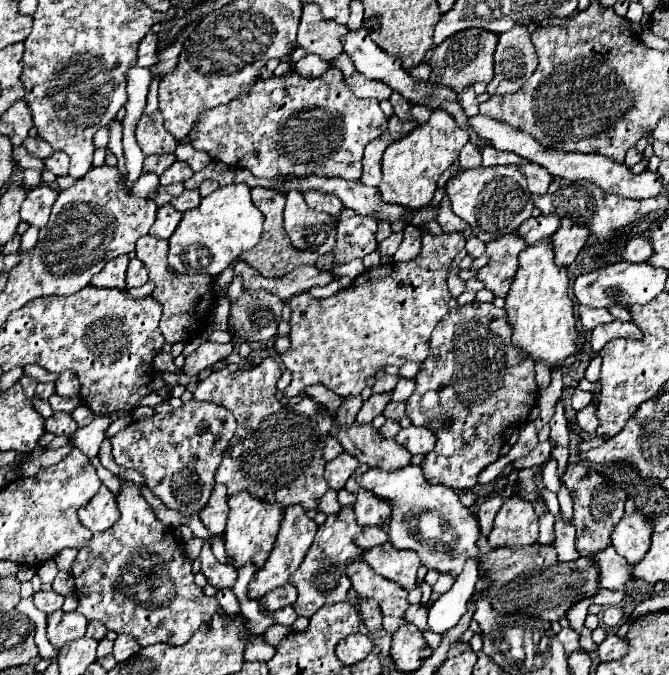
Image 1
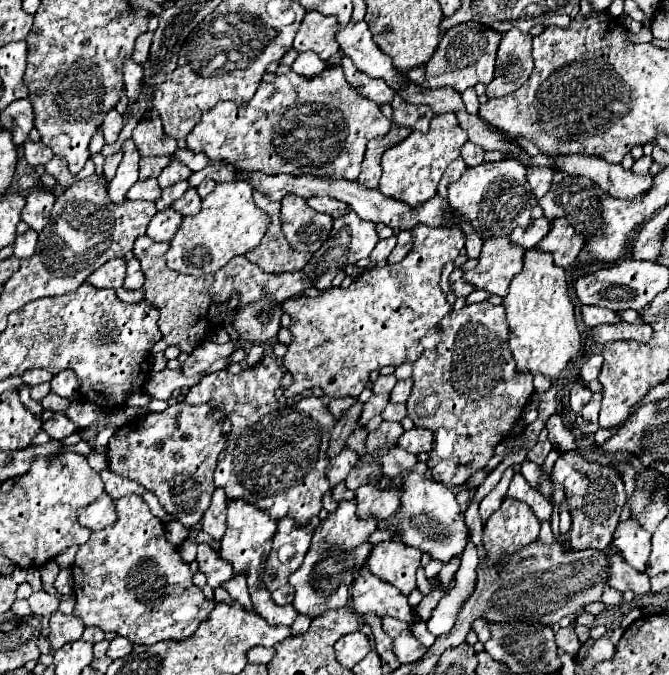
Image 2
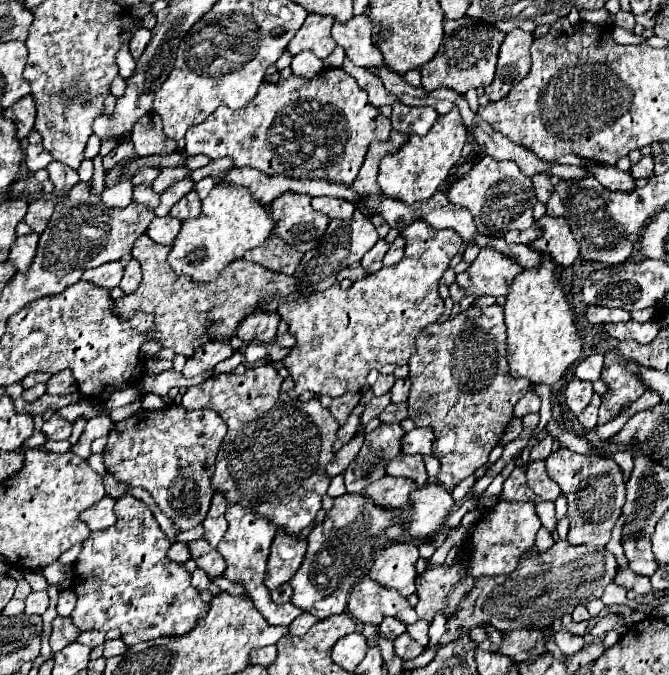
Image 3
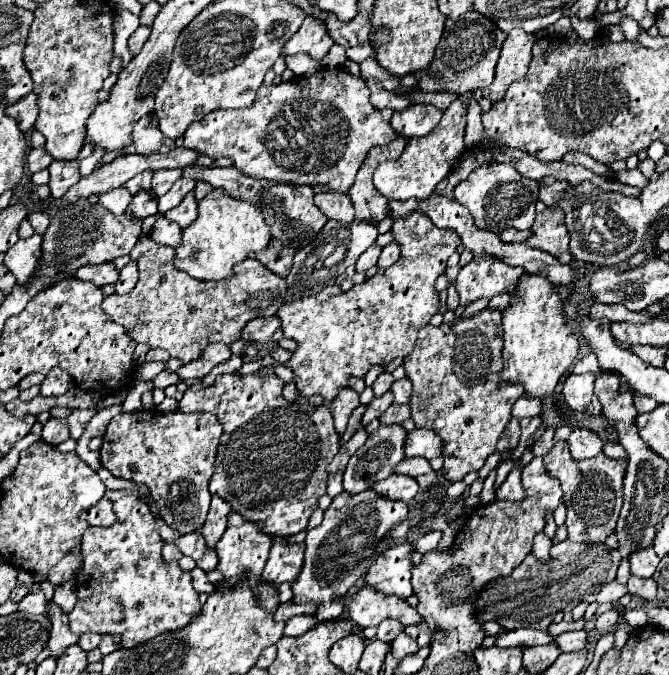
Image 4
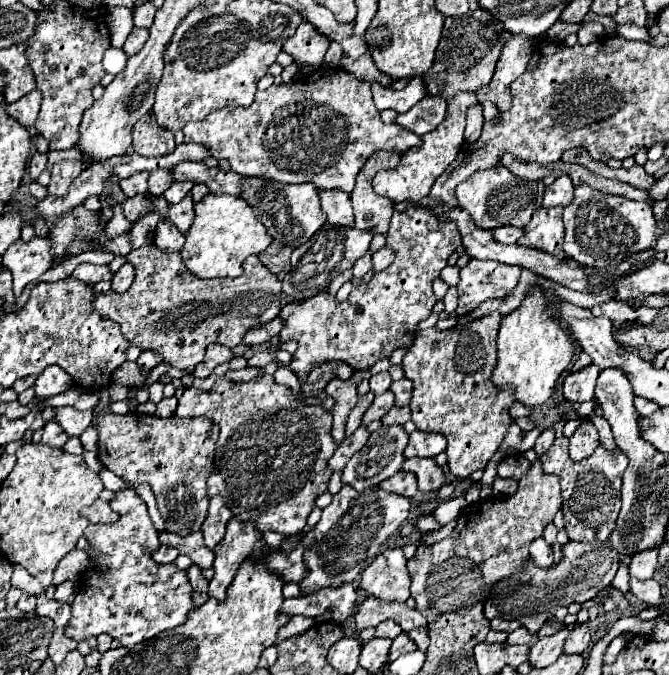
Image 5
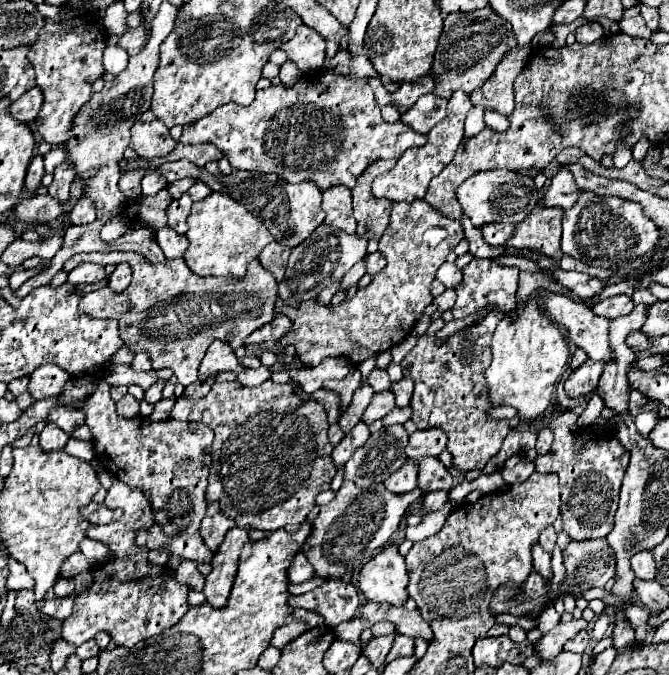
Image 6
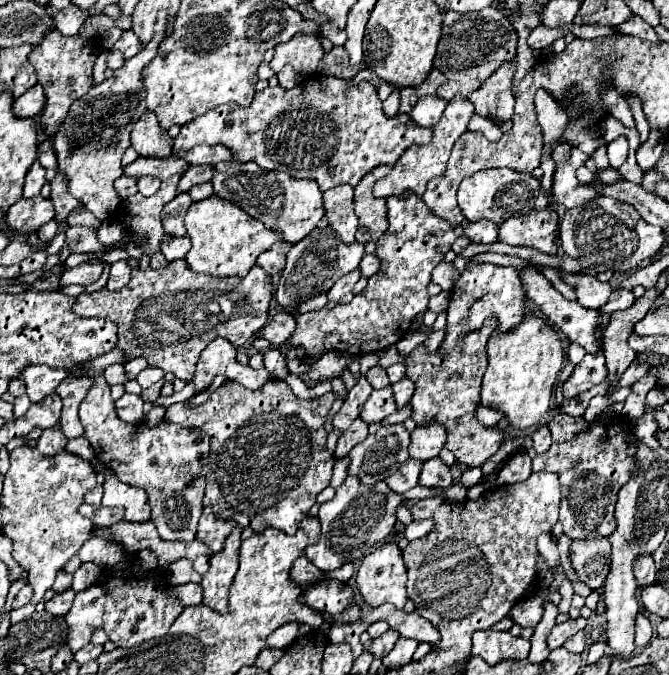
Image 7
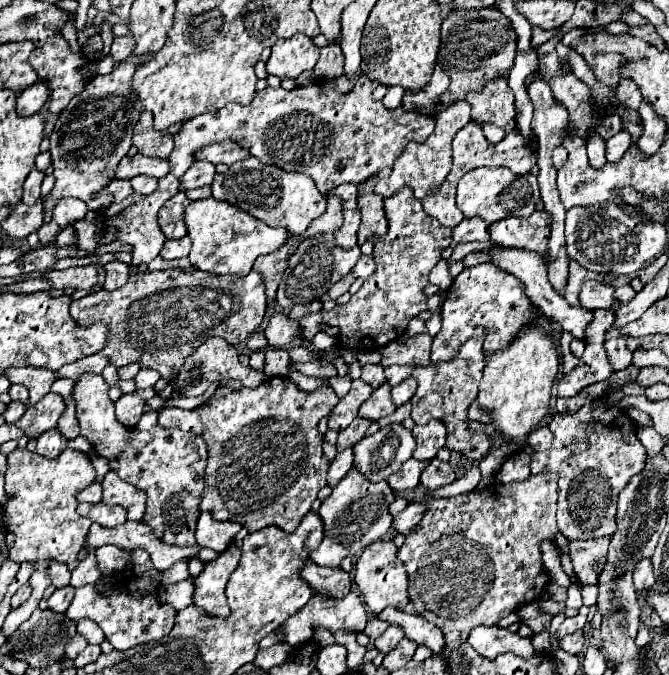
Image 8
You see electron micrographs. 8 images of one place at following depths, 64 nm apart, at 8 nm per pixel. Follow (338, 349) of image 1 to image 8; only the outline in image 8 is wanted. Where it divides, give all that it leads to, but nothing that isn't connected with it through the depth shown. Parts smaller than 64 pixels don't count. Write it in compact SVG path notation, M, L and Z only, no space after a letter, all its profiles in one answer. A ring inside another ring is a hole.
M402 188L400 192L396 192L394 196L384 200L384 210L386 210L386 218L388 218L388 234L384 236L384 242L376 242L374 246L374 260L376 260L376 272L364 282L364 286L350 298L348 304L344 306L334 306L330 312L320 310L316 314L306 314L300 318L300 334L304 336L306 342L312 342L314 334L322 332L322 326L334 326L340 330L338 334L338 344L342 348L350 348L350 350L372 350L372 348L382 348L388 342L396 340L400 336L400 330L406 332L408 322L418 316L420 312L428 310L426 308L426 294L424 294L424 286L428 284L428 274L430 270L436 266L436 262L442 258L442 252L450 246L450 232L452 228L442 226L438 220L434 220L432 216L428 216L422 208L422 202L414 198L410 188Z

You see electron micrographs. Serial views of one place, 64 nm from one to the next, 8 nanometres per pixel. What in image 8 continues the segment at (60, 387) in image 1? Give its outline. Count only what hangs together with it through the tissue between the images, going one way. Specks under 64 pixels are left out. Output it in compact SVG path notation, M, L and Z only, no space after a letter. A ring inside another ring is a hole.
M30 366L12 368L6 374L12 376L10 382L24 384L30 390L30 404L36 404L38 400L42 400L50 392L50 386L54 384L54 380L58 378L58 374L48 368L30 368Z

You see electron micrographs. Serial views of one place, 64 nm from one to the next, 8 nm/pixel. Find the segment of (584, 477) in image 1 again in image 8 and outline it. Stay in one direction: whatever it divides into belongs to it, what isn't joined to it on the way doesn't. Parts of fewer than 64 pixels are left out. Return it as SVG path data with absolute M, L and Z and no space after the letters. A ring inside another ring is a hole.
M592 400L576 414L556 414L548 424L554 432L554 442L546 452L532 454L530 470L532 474L540 472L556 472L560 476L560 498L558 498L558 528L568 540L586 540L586 538L600 538L612 536L616 532L616 498L618 492L630 482L634 474L644 468L646 462L646 448L636 438L636 424L634 420L624 414L618 404L594 408Z

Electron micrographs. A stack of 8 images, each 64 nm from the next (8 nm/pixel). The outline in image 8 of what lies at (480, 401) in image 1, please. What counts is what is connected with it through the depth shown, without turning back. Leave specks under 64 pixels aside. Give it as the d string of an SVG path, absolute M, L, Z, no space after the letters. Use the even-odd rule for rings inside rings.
M478 336L478 338L466 340L466 344L458 350L458 356L454 356L452 360L442 362L442 364L432 364L430 362L428 366L418 366L416 364L414 372L412 372L412 378L416 378L416 382L418 382L416 394L410 400L412 402L412 420L416 424L428 424L430 420L444 422L446 428L448 428L448 448L452 452L464 454L468 460L482 460L490 452L490 448L492 448L492 436L488 436L488 434L476 434L474 436L468 430L468 424L470 424L470 420L468 420L468 408L470 408L470 404L478 396L478 384L482 380L482 370L484 370L484 352L482 352L482 336Z

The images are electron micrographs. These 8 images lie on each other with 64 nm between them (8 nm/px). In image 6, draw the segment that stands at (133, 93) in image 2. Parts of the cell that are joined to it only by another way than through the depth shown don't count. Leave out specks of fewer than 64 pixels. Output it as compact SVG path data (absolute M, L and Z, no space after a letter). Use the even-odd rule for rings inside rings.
M116 2L112 4L108 10L106 10L106 30L116 34L118 38L122 38L122 34L126 32L126 18L128 18L128 12L124 8L122 2Z

